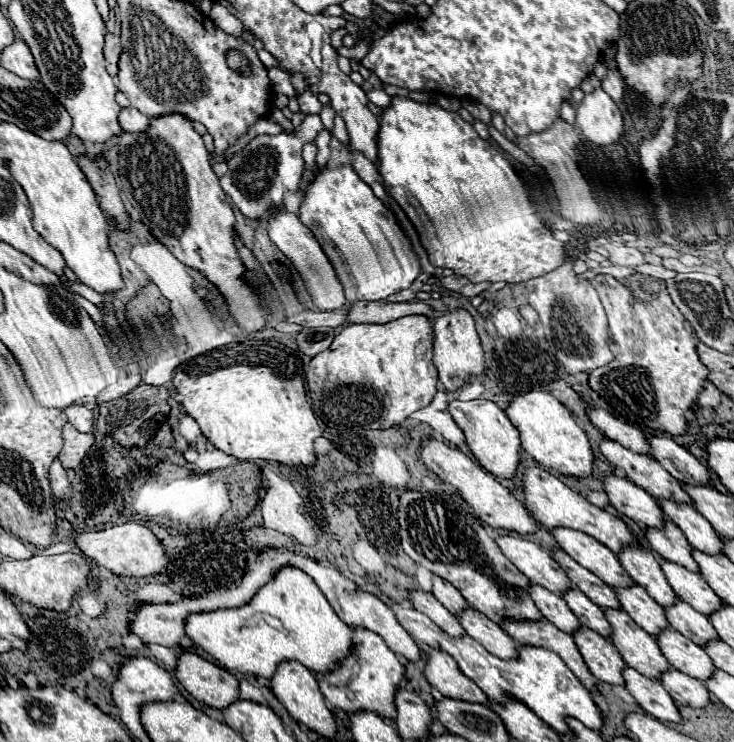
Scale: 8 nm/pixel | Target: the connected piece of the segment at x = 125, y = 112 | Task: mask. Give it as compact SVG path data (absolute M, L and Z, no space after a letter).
M123 108L121 114L119 114L119 124L121 124L121 128L123 128L125 132L135 132L135 134L139 134L139 132L145 132L145 130L149 128L151 118L143 116L143 114L141 114L139 110L135 110L135 108Z

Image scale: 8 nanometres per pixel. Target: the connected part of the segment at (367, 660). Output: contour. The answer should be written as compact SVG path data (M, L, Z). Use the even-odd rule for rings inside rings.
M355 628L353 652L347 656L347 660L341 664L339 670L329 672L329 674L317 674L317 680L319 680L323 696L337 710L343 710L347 714L371 710L383 718L395 720L397 716L395 692L405 680L405 668L379 634L365 628ZM355 652L359 654L359 658L355 656Z

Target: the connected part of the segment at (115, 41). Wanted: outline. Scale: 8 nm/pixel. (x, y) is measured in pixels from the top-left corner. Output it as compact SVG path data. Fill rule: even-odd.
M107 34L105 36L105 60L107 60L107 72L111 76L117 74L117 62L119 62L119 54L121 54L121 44L119 44L119 36Z

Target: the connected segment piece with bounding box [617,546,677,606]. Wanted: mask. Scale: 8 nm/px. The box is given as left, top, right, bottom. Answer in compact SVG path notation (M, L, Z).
M627 546L621 554L617 554L621 566L629 572L635 584L647 590L647 594L659 602L661 606L671 606L677 600L677 594L669 586L659 562L651 554L651 550L641 546Z

